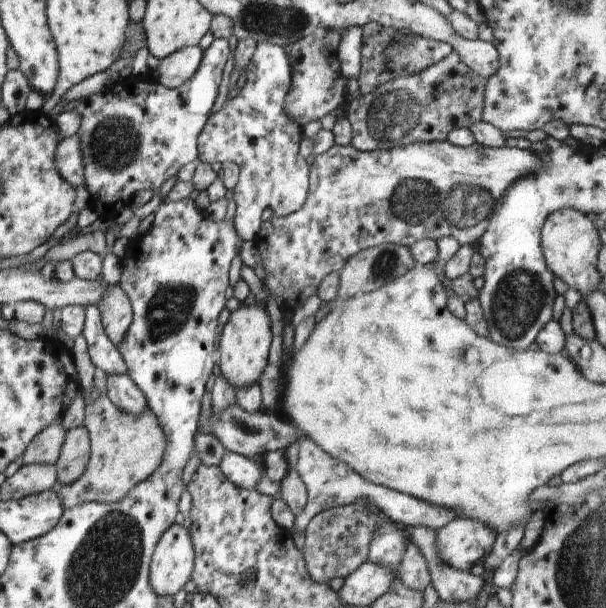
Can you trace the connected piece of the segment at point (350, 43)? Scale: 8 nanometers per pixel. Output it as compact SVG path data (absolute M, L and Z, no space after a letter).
M350 26L336 31L339 31L341 35L337 47L337 56L340 60L342 75L346 79L357 79L361 70L362 28Z

